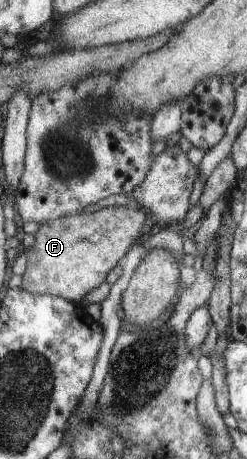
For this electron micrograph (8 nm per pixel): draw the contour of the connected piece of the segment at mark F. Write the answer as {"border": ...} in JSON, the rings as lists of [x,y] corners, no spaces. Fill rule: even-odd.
{"border":[[[112,201],[83,210],[81,213],[65,214],[60,218],[44,221],[34,233],[33,245],[24,249],[27,260],[19,287],[32,294],[49,294],[79,303],[90,289],[105,282],[105,275],[117,265],[125,251],[131,247],[131,243],[137,239],[143,219],[145,213],[134,209],[131,204]]]}

